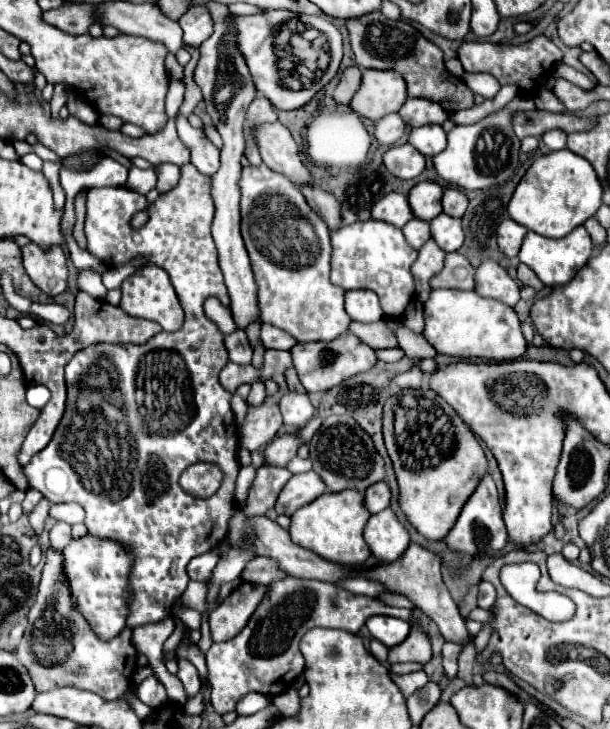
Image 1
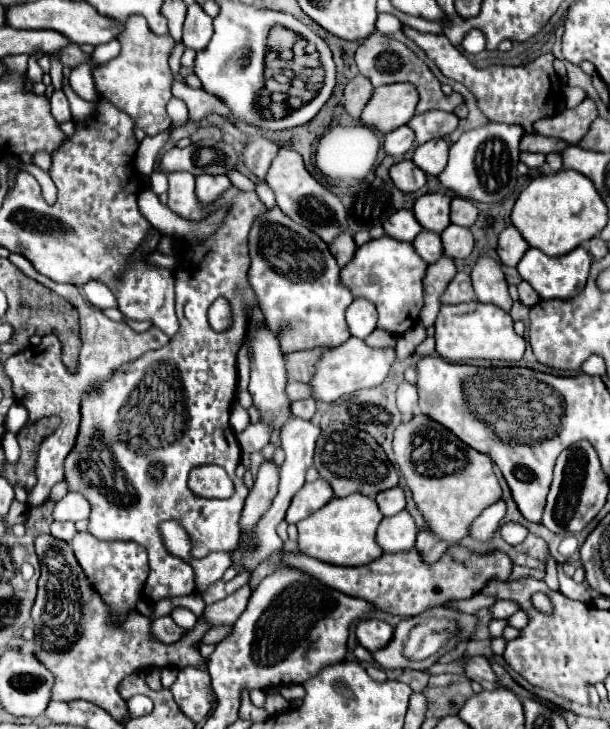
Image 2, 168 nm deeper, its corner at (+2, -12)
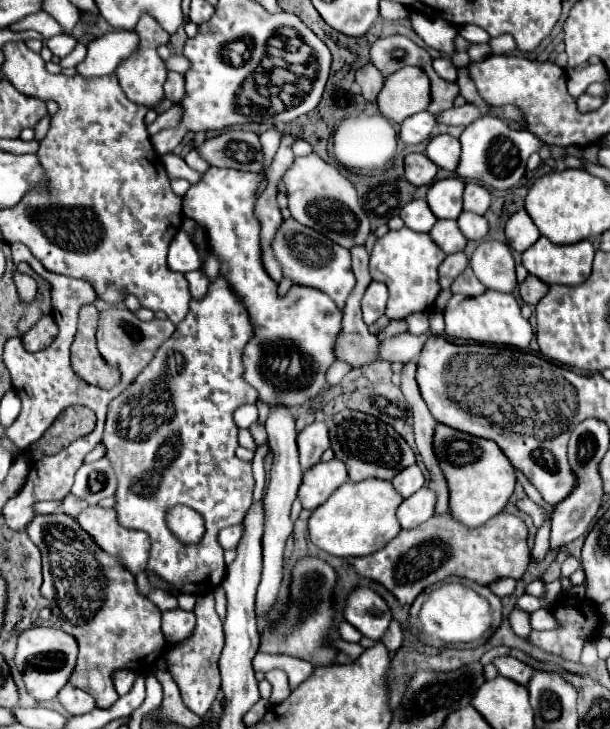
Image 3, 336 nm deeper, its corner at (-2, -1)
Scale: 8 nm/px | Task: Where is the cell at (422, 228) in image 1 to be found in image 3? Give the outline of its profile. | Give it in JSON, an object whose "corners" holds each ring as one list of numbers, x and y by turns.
{"corners":[[436,221,428,235,444,253,458,253,466,247,466,237,460,233,456,221]]}

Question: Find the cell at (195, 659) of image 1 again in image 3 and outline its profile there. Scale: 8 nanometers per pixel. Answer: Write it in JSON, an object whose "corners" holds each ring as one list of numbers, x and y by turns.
{"corners":[[64,513,38,515,28,523,26,533,42,553,42,575,44,575,42,595,50,601,52,609,50,621,60,629,64,629,68,635,72,635,78,643,78,659,70,675,70,683,90,693,96,699,96,705,100,709,106,709,118,699,118,693,114,691,112,683,114,671,138,669,138,667,148,669,164,653,166,641,160,629,160,609,138,591,134,577,118,563,118,559,104,553,90,539,90,535,80,529,80,525,72,517]]}

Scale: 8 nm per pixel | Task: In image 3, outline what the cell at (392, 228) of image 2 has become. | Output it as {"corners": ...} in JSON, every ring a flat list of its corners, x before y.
{"corners":[[416,199,416,201,410,201,408,205,404,205,404,209,400,209,400,217,402,217,404,225,410,227,412,231,426,233,436,223,436,217,432,215,428,203,422,199]]}

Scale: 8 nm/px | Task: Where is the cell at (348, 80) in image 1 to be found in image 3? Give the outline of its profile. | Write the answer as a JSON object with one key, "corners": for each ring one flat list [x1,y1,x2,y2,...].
{"corners":[[364,65,356,71,356,83,360,85,362,89,362,97,368,101,368,103,374,103,382,85,384,85,384,75,374,67,374,65]]}

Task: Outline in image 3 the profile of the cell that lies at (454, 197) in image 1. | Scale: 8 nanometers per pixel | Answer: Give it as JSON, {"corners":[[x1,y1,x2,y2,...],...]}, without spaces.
{"corners":[[466,183,464,189,464,209,484,215,486,209,490,207,490,193,486,187,478,185,478,183]]}

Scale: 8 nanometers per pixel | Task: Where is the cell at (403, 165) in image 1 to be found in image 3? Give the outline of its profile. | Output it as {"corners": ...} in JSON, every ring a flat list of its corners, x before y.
{"corners":[[412,153,404,159,404,169,406,169,406,177,412,185,420,187,420,185,430,185,434,181,434,175,438,171,438,167,424,155,424,153]]}

